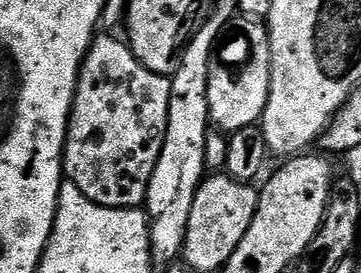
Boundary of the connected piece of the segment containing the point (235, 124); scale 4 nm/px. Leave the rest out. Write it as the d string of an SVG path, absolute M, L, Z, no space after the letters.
M256 19L241 20L240 33L248 44L248 58L235 69L227 65L220 55L210 59L210 83L208 84L208 116L211 124L225 135L256 125L263 118L266 103L270 99L272 82L272 56L268 42L267 24Z

